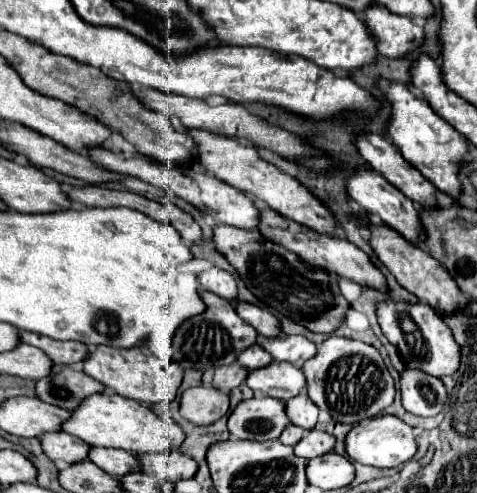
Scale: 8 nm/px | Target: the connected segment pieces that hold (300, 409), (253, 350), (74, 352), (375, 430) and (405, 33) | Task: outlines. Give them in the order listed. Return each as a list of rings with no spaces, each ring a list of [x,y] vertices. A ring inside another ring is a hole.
[[[298,394],[286,400],[286,416],[296,426],[314,428],[318,422],[318,408],[306,394]]]
[[[252,344],[248,350],[244,350],[244,352],[238,354],[236,362],[240,366],[248,368],[248,370],[256,370],[256,368],[262,368],[262,366],[270,364],[272,362],[272,356],[268,352],[264,352],[258,344]]]
[[[20,332],[20,342],[44,350],[44,354],[46,354],[54,364],[82,362],[84,356],[88,354],[88,346],[84,346],[82,342],[74,342],[74,340],[60,342],[60,340],[52,340],[52,338],[48,338],[48,336],[34,334],[34,332]]]
[[[390,414],[376,416],[376,418],[370,418],[368,422],[356,424],[346,434],[344,444],[346,444],[346,454],[354,462],[376,466],[376,468],[400,466],[416,454],[416,442],[414,442],[414,436],[412,436],[412,428],[406,422],[402,422],[400,418],[390,416]]]
[[[376,2],[364,10],[362,20],[370,30],[378,52],[388,58],[408,54],[424,40],[424,32],[420,26],[414,26],[408,18],[392,14],[388,8]]]

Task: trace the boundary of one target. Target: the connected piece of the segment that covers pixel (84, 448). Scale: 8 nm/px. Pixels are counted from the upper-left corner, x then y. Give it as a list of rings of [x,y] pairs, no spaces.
[[[46,432],[40,436],[40,442],[42,442],[44,454],[52,462],[56,462],[60,468],[80,462],[80,460],[86,460],[88,448],[90,448],[86,442],[82,442],[76,436],[66,434],[66,432]]]

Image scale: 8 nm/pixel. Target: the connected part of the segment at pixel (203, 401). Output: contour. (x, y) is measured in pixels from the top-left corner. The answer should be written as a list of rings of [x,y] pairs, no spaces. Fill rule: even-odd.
[[[196,386],[182,392],[180,416],[196,426],[204,426],[224,416],[228,412],[228,406],[228,394],[208,386]]]

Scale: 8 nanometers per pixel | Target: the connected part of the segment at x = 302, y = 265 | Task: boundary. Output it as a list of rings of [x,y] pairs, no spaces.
[[[222,224],[214,228],[212,240],[216,250],[236,268],[246,288],[262,304],[266,304],[266,308],[292,318],[310,332],[330,334],[340,326],[348,300],[344,300],[336,280],[332,280],[324,270],[306,264],[300,256],[292,254],[284,246],[262,238],[258,230],[242,230]]]

